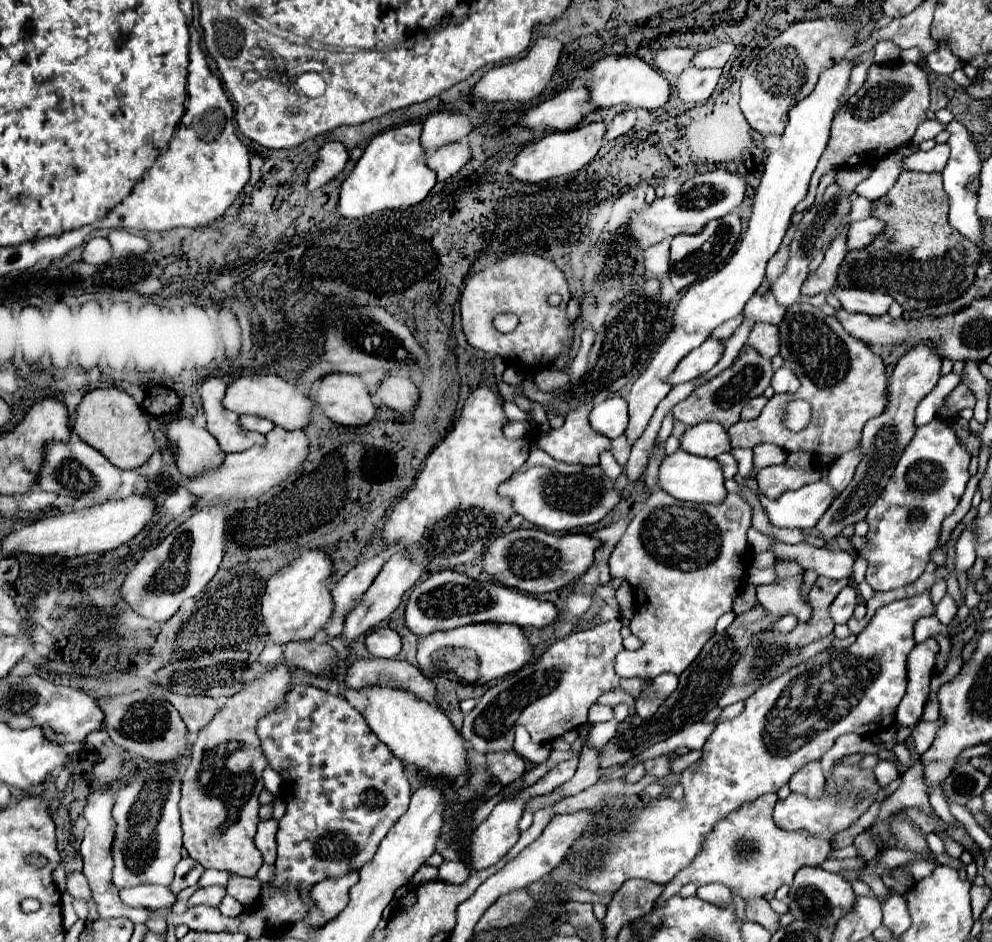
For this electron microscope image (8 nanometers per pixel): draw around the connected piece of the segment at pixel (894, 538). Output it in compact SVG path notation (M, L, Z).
M934 419L916 429L914 439L896 465L896 477L888 481L888 487L866 517L870 525L866 539L872 543L872 549L862 551L860 555L868 561L866 581L874 591L904 587L924 573L928 555L938 545L940 525L944 517L956 509L966 489L970 479L968 465L968 451L958 443L954 431L942 419Z

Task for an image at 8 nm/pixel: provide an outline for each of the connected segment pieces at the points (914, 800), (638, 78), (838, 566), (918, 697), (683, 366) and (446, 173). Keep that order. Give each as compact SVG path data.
M914 763L902 775L900 787L888 799L882 801L882 809L880 809L878 821L888 819L890 813L900 811L904 807L914 807L914 809L922 811L928 817L936 817L934 809L928 803L928 795L926 795L926 789L924 789L924 773L922 773L922 767L918 763Z
M606 55L590 65L590 79L586 79L586 87L590 89L588 101L594 107L614 107L614 105L630 105L642 109L658 109L666 103L670 95L668 81L648 63L634 55Z
M776 543L772 547L774 555L778 557L790 557L796 559L804 565L804 569L814 569L818 575L830 577L830 579L848 579L852 575L852 567L854 567L854 555L846 553L846 551L826 551L826 549L818 549L806 543L796 543L796 545L788 545L788 543Z
M926 639L918 643L908 657L908 691L898 705L896 723L900 727L908 727L920 721L922 707L930 693L930 679L934 673L934 655L938 653L938 643L934 639Z
M706 339L700 347L692 349L684 361L680 361L676 365L676 369L664 379L668 385L678 385L678 383L686 383L694 377L700 377L704 373L708 373L722 357L724 347L718 339Z
M466 139L448 143L438 147L430 157L428 157L428 167L436 171L438 179L446 179L456 175L468 161L470 161L472 153L468 147Z

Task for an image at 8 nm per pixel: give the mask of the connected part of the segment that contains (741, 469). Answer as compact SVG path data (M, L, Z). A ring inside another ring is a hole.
M732 449L732 457L738 461L738 475L746 477L752 471L752 451L750 449Z

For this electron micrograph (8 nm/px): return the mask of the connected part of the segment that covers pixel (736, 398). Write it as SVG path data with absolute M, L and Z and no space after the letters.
M746 345L746 347L742 347L742 351L738 353L738 357L734 359L734 363L728 369L724 369L712 381L698 387L696 393L692 393L688 399L680 401L672 409L672 415L674 415L674 419L682 421L688 427L704 423L704 421L716 421L724 429L728 429L730 425L740 421L742 405L748 403L754 397L760 397L764 393L764 389L770 385L772 375L774 375L774 369L772 369L770 359L762 357L754 347Z

